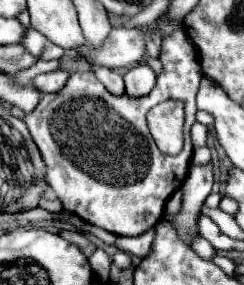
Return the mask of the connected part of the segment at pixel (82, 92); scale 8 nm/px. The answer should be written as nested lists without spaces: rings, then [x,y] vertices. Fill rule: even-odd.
[[[174,32],[168,40],[162,42],[160,62],[164,64],[164,74],[158,76],[156,86],[152,88],[152,92],[150,92],[148,96],[142,96],[142,98],[116,96],[116,94],[108,92],[106,86],[104,86],[92,72],[76,72],[76,74],[70,76],[70,80],[66,82],[66,86],[64,86],[60,92],[42,94],[42,100],[40,100],[40,104],[36,106],[36,110],[30,112],[30,114],[26,114],[26,118],[24,118],[24,122],[28,124],[28,130],[30,130],[30,134],[32,134],[32,138],[34,138],[34,142],[36,142],[36,146],[38,146],[40,152],[42,152],[42,158],[44,158],[44,162],[46,162],[46,166],[48,166],[48,184],[50,184],[50,188],[54,190],[54,194],[62,200],[62,206],[64,206],[66,210],[74,212],[76,216],[80,216],[84,222],[90,222],[90,224],[94,224],[94,226],[100,226],[100,228],[104,228],[104,230],[108,230],[108,232],[112,232],[112,234],[118,234],[118,236],[138,236],[138,234],[150,230],[150,228],[156,224],[156,220],[162,218],[162,214],[164,214],[164,204],[166,204],[166,200],[184,184],[184,178],[186,178],[188,166],[190,166],[190,158],[192,158],[190,126],[194,124],[194,114],[196,114],[196,102],[194,102],[194,98],[196,98],[198,86],[200,86],[200,66],[198,66],[196,48],[194,48],[192,40],[188,40],[188,34],[186,34],[186,32]],[[164,100],[182,100],[182,102],[184,102],[184,112],[186,112],[186,122],[184,122],[184,148],[182,148],[182,152],[180,152],[178,156],[164,156],[164,154],[156,148],[156,144],[154,144],[154,140],[152,140],[152,136],[150,136],[150,132],[148,132],[148,128],[146,128],[146,112],[148,112],[152,106],[156,106],[158,102],[164,102]]]

